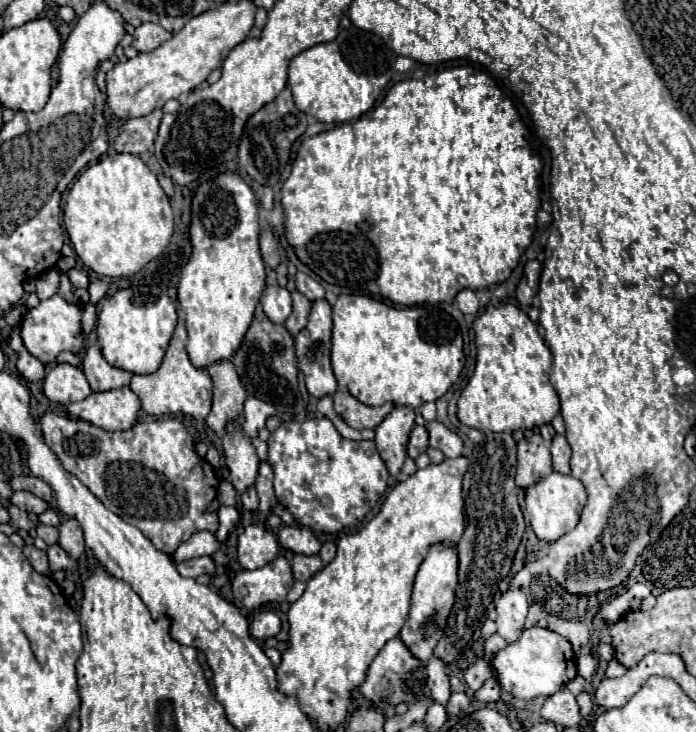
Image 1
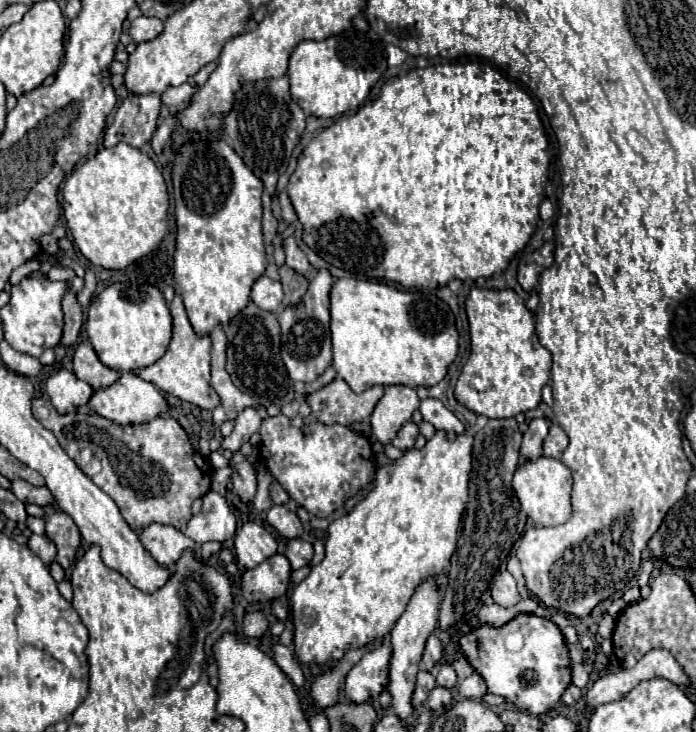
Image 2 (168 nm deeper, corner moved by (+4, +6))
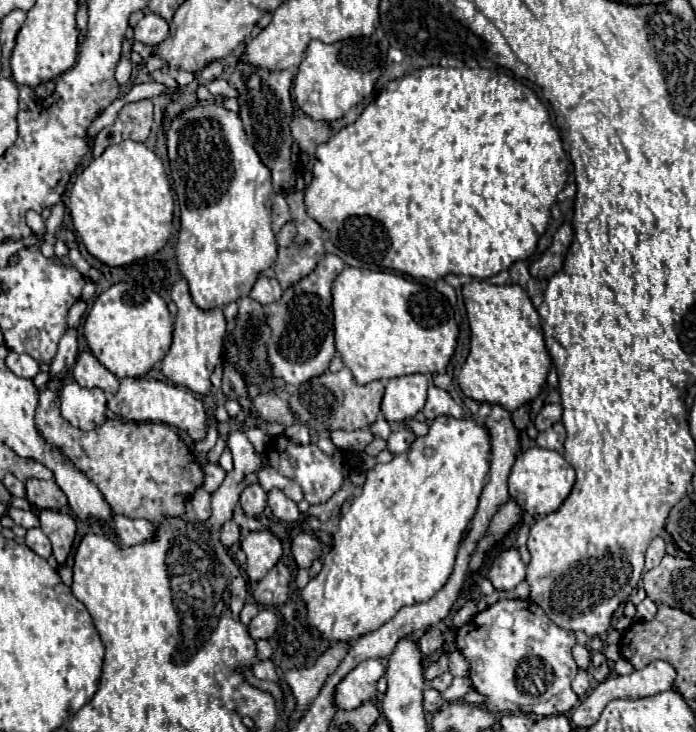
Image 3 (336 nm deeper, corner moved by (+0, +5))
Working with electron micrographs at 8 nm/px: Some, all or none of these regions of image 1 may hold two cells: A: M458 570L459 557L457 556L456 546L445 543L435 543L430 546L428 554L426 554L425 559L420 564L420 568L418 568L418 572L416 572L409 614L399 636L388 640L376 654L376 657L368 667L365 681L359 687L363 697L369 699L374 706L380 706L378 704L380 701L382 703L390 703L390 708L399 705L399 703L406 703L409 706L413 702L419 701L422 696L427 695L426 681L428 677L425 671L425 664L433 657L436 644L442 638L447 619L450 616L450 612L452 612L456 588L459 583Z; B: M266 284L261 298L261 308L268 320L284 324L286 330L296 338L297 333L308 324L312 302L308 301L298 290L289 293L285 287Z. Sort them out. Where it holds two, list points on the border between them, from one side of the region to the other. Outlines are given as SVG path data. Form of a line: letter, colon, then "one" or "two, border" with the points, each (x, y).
A: two, border (399, 635), (404, 644), (425, 663)
B: two, border (291, 293), (291, 312), (284, 323)

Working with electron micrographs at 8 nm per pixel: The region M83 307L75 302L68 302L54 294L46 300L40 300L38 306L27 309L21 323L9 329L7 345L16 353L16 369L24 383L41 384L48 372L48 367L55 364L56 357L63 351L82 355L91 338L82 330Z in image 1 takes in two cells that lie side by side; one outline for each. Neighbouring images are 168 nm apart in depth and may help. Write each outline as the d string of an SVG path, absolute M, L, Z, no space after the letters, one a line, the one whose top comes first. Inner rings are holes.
M54 294L46 300L40 300L38 306L27 309L22 316L21 340L24 342L25 349L28 349L32 356L50 367L55 364L56 357L63 351L70 351L74 355L82 355L91 338L86 336L82 330L83 307L75 302L68 302L60 295Z
M19 325L9 329L10 340L7 335L7 345L16 353L16 369L19 375L24 379L24 383L30 382L41 384L48 372L48 367L36 359L25 349L24 342L21 340L21 329Z

